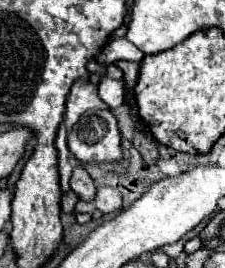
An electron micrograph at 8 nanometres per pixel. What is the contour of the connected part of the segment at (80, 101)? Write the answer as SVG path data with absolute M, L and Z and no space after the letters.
M76 81L66 99L66 119L64 119L66 129L72 131L80 115L90 109L108 109L108 105L102 103L102 99L98 97L96 85L92 85L90 81Z

